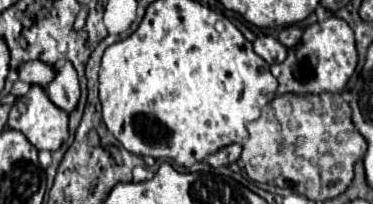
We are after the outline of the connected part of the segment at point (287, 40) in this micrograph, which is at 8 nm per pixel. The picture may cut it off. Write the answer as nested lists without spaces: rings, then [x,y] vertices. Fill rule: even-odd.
[[[286,26],[286,28],[282,28],[280,34],[278,34],[278,40],[280,40],[284,46],[288,46],[288,48],[292,48],[294,44],[298,44],[300,38],[302,38],[302,30],[300,30],[298,26]]]

